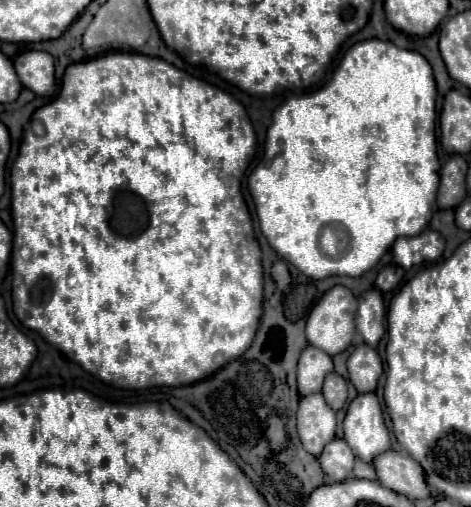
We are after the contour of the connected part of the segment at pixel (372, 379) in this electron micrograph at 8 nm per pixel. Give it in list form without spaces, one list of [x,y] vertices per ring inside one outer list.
[[[358,344],[348,356],[348,374],[358,392],[374,392],[382,374],[382,360],[372,346]]]

